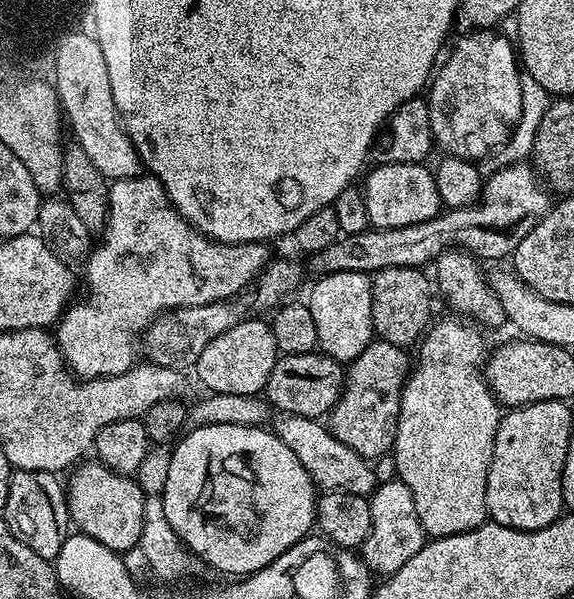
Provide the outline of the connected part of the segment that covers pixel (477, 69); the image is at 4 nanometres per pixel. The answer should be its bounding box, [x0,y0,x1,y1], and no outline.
[426,28,522,160]

